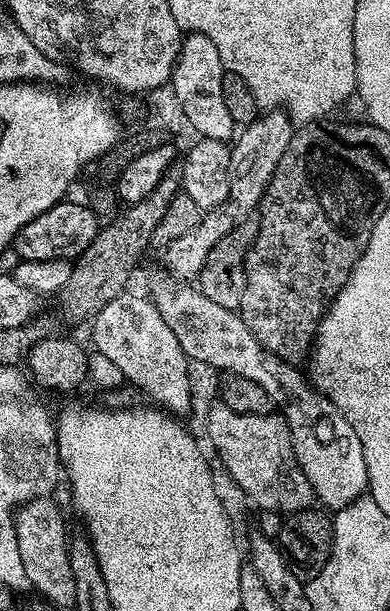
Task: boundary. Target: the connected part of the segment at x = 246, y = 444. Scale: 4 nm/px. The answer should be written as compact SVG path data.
M214 404L205 418L205 430L218 460L225 465L234 484L257 505L258 511L270 510L288 516L314 505L312 486L297 466L289 425L280 413L240 414Z

